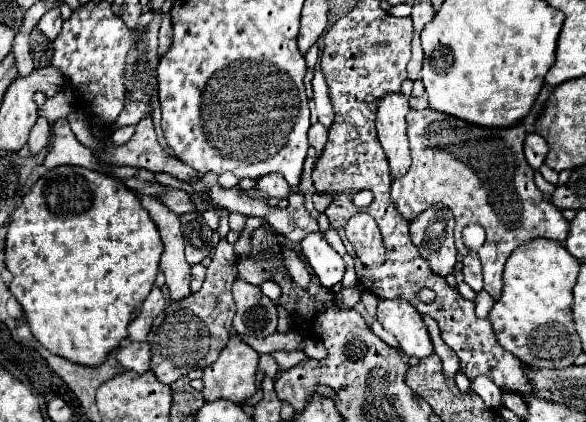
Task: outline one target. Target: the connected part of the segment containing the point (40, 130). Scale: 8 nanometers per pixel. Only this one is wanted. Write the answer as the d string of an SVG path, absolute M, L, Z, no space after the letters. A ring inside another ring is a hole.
M38 118L36 124L30 130L30 140L28 140L28 148L32 152L32 156L36 156L48 142L50 136L50 124L46 118Z

